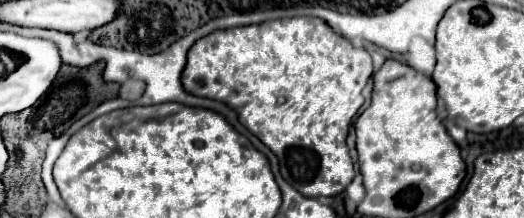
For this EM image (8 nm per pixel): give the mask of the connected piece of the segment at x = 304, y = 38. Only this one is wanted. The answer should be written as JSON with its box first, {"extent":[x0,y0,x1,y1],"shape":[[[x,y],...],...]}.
{"extent":[182,17,372,197],"shape":[[[294,17],[294,19],[278,19],[278,21],[264,21],[260,25],[246,25],[246,27],[234,27],[234,29],[226,29],[226,31],[214,31],[202,39],[198,39],[190,51],[188,51],[188,63],[184,67],[182,73],[182,85],[186,89],[186,93],[198,95],[198,97],[208,97],[208,99],[216,99],[226,103],[228,107],[232,107],[238,113],[240,123],[254,133],[280,161],[280,173],[282,177],[302,195],[306,197],[334,197],[338,193],[342,193],[346,189],[346,185],[354,179],[354,167],[352,167],[352,159],[348,155],[348,147],[346,147],[346,133],[348,133],[348,125],[352,115],[360,109],[360,105],[364,103],[362,97],[362,89],[366,87],[368,79],[372,75],[372,57],[366,49],[356,49],[352,47],[350,41],[346,41],[344,37],[338,37],[324,21],[320,19],[306,19],[306,17]]]}

